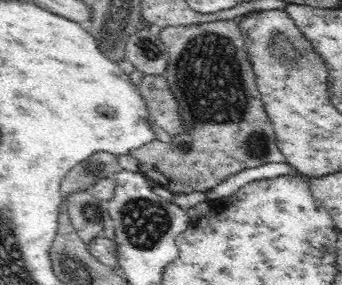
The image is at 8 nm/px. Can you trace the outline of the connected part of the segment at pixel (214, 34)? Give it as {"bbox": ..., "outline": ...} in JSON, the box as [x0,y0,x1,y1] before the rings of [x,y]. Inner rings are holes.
{"bbox":[131,19,286,193],"outline":[[[217,19],[212,23],[187,28],[169,27],[162,30],[160,40],[167,46],[168,65],[165,78],[176,98],[180,118],[184,126],[181,133],[172,135],[171,142],[153,140],[141,148],[131,149],[131,156],[140,163],[140,171],[151,181],[178,193],[207,193],[228,175],[243,169],[261,167],[265,163],[286,163],[286,157],[276,144],[272,121],[267,115],[261,94],[256,88],[256,75],[249,68],[247,45],[239,22],[231,19]]]}

